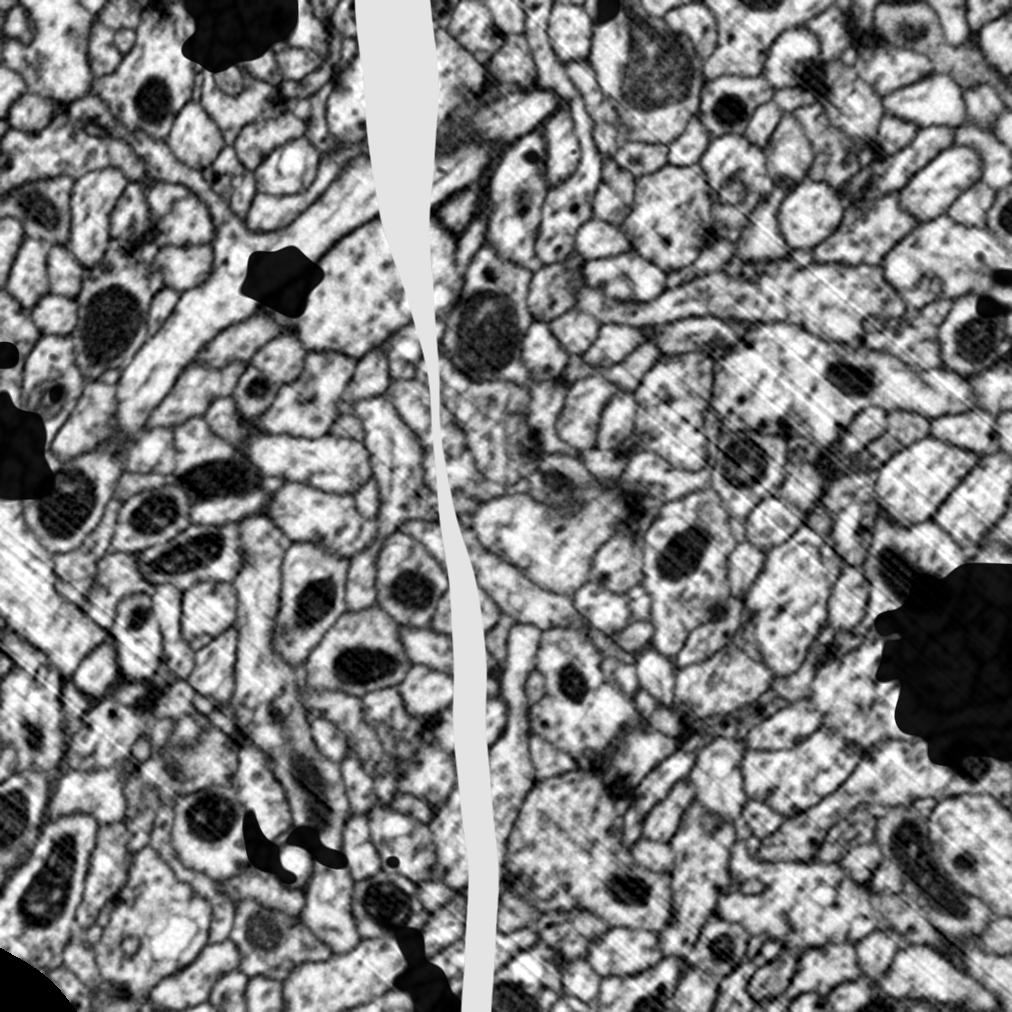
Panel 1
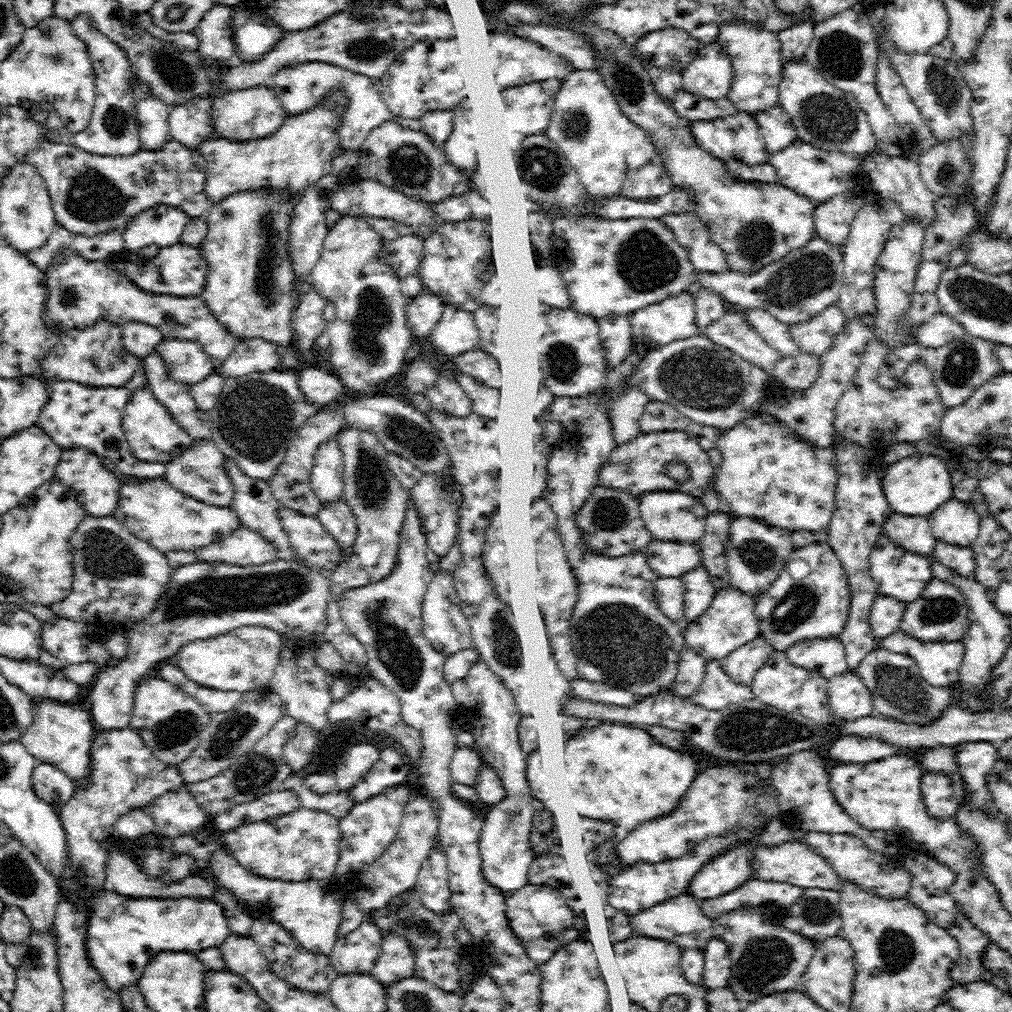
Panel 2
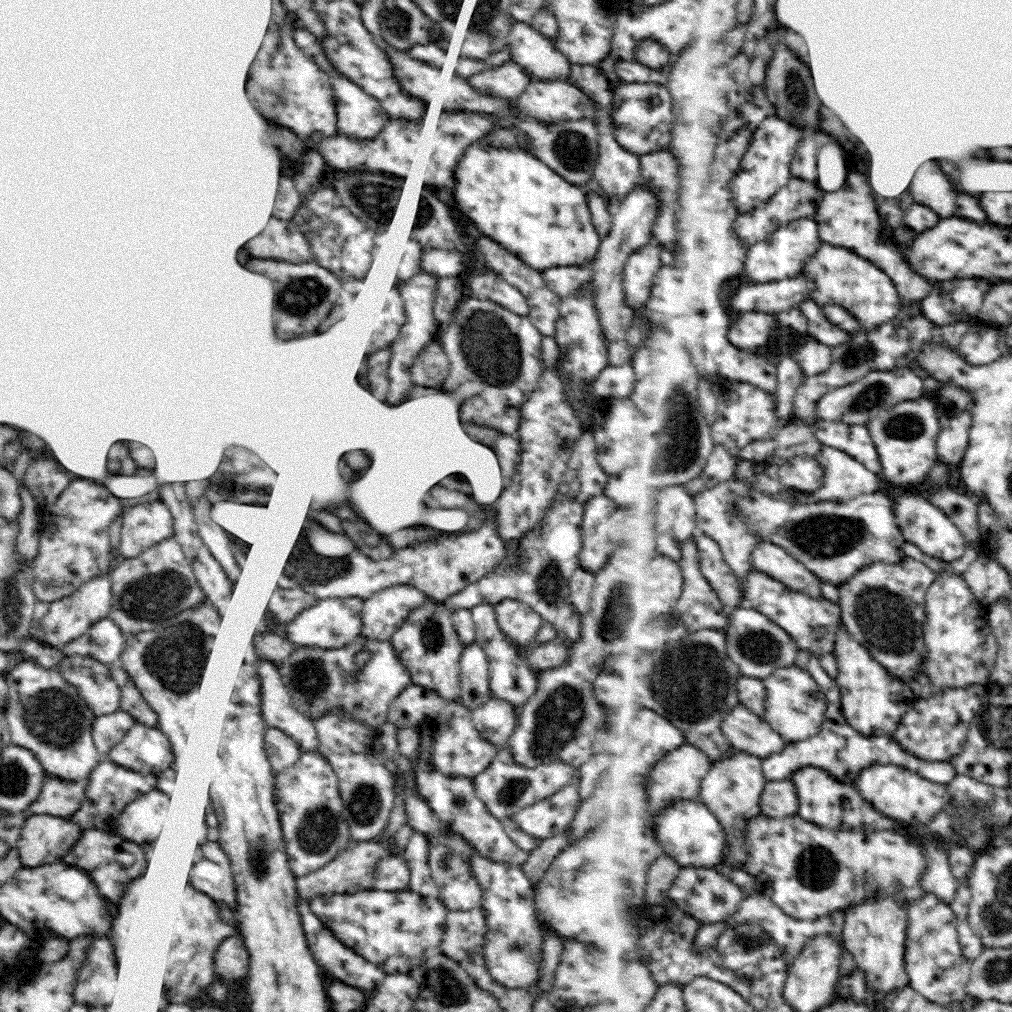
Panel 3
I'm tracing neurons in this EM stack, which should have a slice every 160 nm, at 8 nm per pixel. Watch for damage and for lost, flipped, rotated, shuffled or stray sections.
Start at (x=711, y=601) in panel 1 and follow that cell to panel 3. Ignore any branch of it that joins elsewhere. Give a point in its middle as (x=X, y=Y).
(x=425, y=640)

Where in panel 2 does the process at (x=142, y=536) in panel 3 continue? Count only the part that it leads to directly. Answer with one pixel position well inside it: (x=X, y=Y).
(x=816, y=337)

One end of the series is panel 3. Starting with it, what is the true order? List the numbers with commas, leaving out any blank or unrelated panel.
3, 2, 1

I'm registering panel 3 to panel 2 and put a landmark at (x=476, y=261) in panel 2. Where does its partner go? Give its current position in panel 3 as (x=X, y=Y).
(x=428, y=746)

